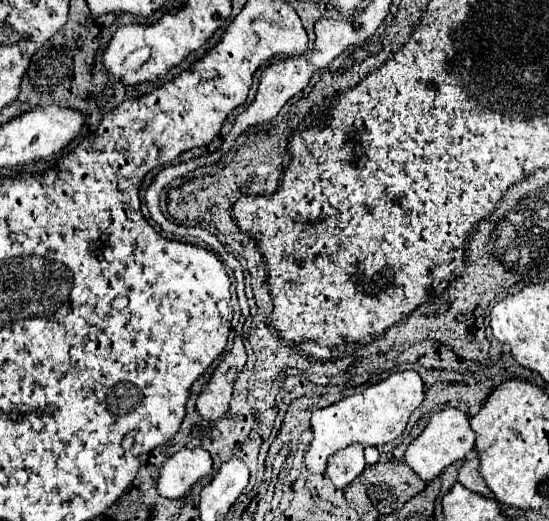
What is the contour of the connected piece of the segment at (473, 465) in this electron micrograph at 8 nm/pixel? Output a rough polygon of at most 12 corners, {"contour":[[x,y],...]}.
{"contour":[[478,458],[464,460],[458,482],[472,492],[492,498],[478,474]]}

